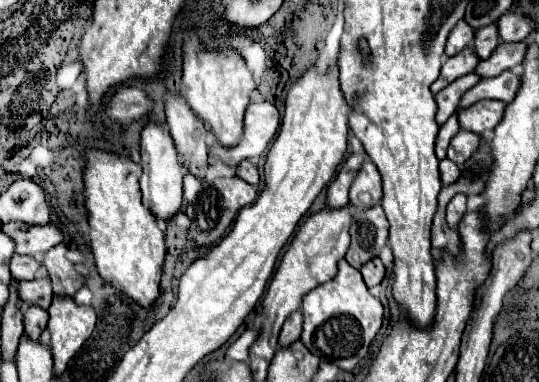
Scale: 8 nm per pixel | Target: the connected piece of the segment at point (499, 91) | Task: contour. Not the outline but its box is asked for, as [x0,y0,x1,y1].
[457,72,519,112]

